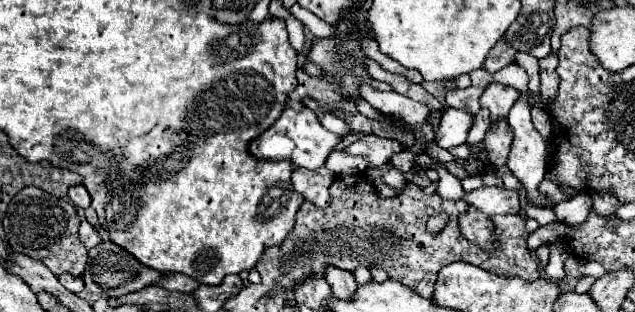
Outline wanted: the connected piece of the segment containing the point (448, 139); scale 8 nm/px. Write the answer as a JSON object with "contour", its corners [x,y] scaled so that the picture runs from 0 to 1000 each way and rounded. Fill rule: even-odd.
{"contour":[[[704,346],[698,359],[685,455],[694,474],[713,474],[735,455],[735,429],[745,404],[745,365],[729,346]]]}

